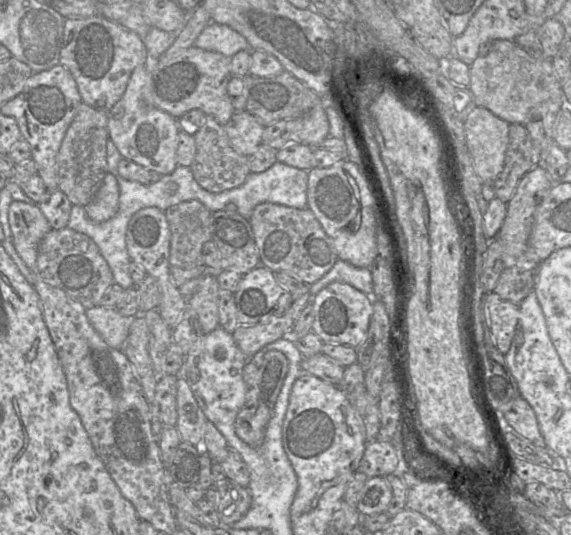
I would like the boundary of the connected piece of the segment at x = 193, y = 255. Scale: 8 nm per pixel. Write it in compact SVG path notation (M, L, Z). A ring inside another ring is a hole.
M188 200L181 202L179 204L167 208L164 212L169 223L171 232L169 255L170 276L172 278L173 283L177 287L180 287L191 279L201 278L208 272L208 267L205 265L202 259L201 251L203 245L206 242L211 241L210 218L212 212L198 200Z

